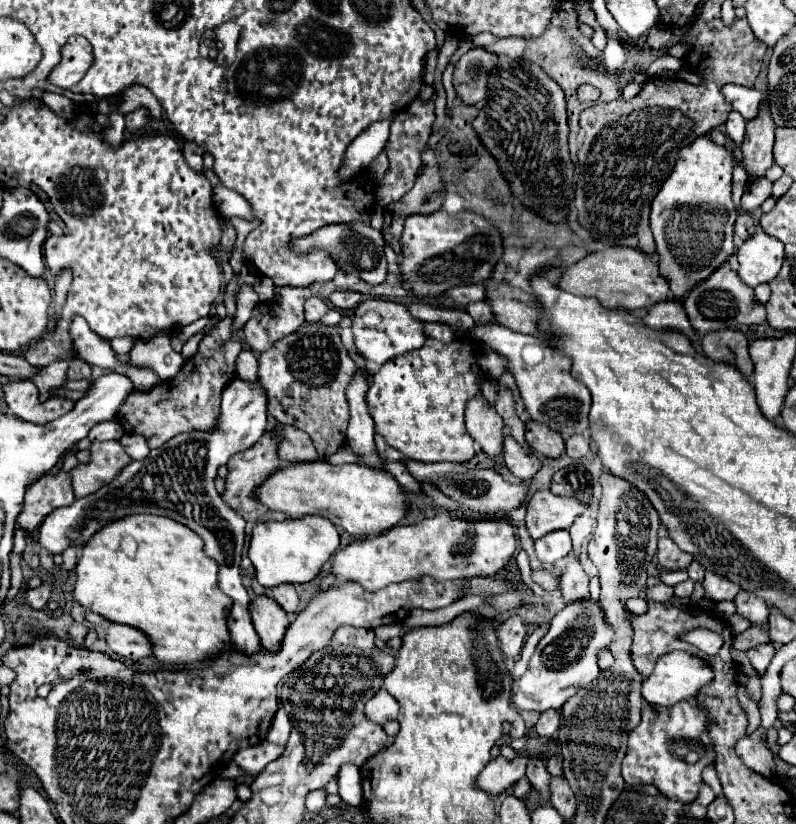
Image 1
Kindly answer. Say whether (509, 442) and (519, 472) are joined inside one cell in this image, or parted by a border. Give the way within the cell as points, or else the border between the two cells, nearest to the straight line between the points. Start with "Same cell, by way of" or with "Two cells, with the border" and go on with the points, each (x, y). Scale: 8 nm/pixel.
Same cell, by way of (518, 457)

